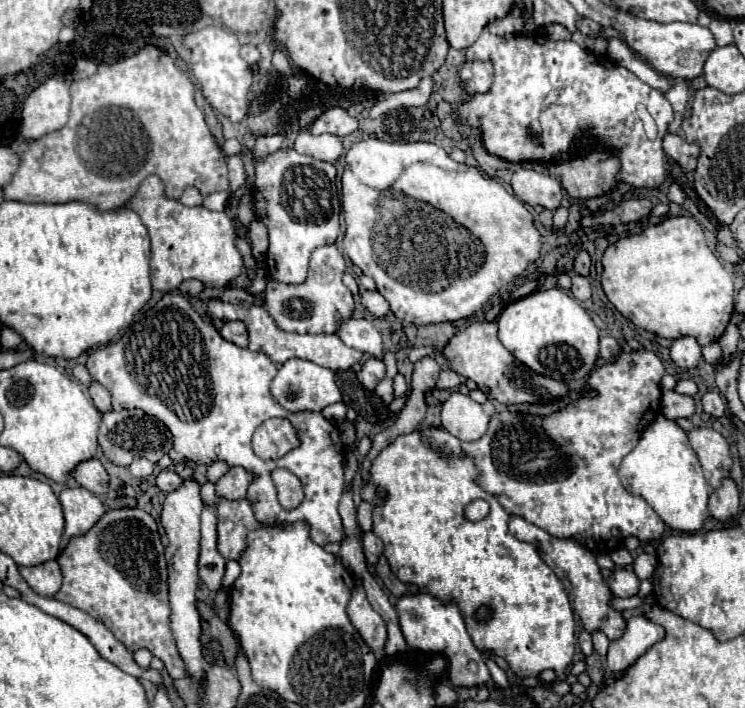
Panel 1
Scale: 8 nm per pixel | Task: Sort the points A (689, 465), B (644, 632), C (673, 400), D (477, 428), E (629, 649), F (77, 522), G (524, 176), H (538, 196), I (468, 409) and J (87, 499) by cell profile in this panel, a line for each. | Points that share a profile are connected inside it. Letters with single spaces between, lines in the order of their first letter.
A
B E
C
D I
F J
G H

